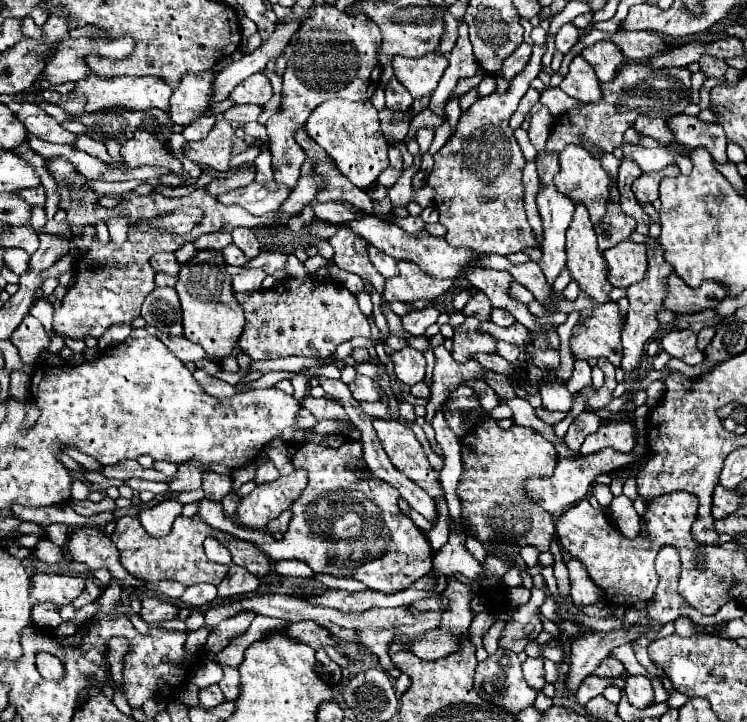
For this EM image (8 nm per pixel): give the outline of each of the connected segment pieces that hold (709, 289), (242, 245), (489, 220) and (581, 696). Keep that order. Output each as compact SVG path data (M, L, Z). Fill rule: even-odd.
M670 274L664 308L676 314L692 314L706 308L716 308L726 296L728 288L720 282L702 282L700 288L690 288L682 278Z
M236 228L232 230L232 240L234 244L244 252L244 256L250 260L260 252L260 242L254 234L254 230L244 230L244 228Z
M546 44L534 46L532 58L528 60L528 66L510 80L508 92L504 94L490 94L478 98L468 110L462 112L456 132L450 136L450 140L442 146L440 152L434 154L434 168L428 174L428 186L434 190L434 208L440 212L440 224L446 226L446 242L450 246L464 246L468 250L476 252L494 252L494 254L512 254L520 252L524 248L534 248L536 240L532 234L532 228L526 220L524 212L524 186L522 186L522 168L524 168L524 156L522 150L512 134L510 128L510 116L516 112L520 98L530 88L530 82L538 76L542 68L542 54L546 50Z
M626 672L622 674L622 678L620 678L618 682L604 680L604 678L598 678L598 676L588 676L586 682L580 686L580 690L576 692L576 702L578 702L580 706L586 706L594 696L602 694L602 690L604 690L608 684L616 684L616 686L622 688L622 686L624 686L624 676L626 676Z

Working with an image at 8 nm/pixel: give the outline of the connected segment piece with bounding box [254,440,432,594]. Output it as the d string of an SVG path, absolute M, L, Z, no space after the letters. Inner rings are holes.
M356 440L344 442L340 448L326 448L318 444L304 444L294 454L294 468L306 470L308 474L308 486L300 494L298 502L290 506L292 522L286 530L286 534L280 540L262 540L254 542L264 554L268 554L272 560L302 560L306 562L314 572L328 572L334 576L350 576L360 582L364 582L370 590L380 590L384 594L394 594L398 590L406 590L412 582L422 578L432 570L432 546L428 544L426 536L420 532L414 522L400 512L398 508L398 490L382 482L380 478L374 478L370 468L364 464L362 456L362 444ZM350 462L358 462L358 468L348 468ZM332 544L342 544L346 550L336 550Z

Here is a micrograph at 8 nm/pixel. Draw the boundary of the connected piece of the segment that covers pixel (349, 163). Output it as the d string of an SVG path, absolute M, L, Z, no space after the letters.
M332 98L320 104L306 122L306 132L336 160L342 174L358 188L368 188L376 182L378 174L388 168L388 140L380 130L378 112L370 100L350 102Z

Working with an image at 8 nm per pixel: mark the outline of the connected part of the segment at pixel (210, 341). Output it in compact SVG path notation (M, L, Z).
M198 250L190 262L180 268L176 292L182 304L184 336L200 344L210 360L232 354L234 344L244 326L244 312L238 306L232 290L232 276L226 272L226 262L220 250Z

